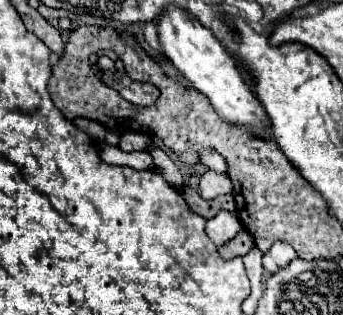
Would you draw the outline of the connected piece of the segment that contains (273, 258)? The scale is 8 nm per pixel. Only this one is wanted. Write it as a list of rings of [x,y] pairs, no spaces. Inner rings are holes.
[[[276,241],[276,243],[270,247],[270,251],[264,255],[262,265],[264,265],[264,269],[266,269],[270,275],[274,275],[274,273],[278,273],[280,269],[284,269],[294,257],[296,257],[296,255],[294,255],[294,249],[292,249],[290,245],[286,245],[284,241]]]

